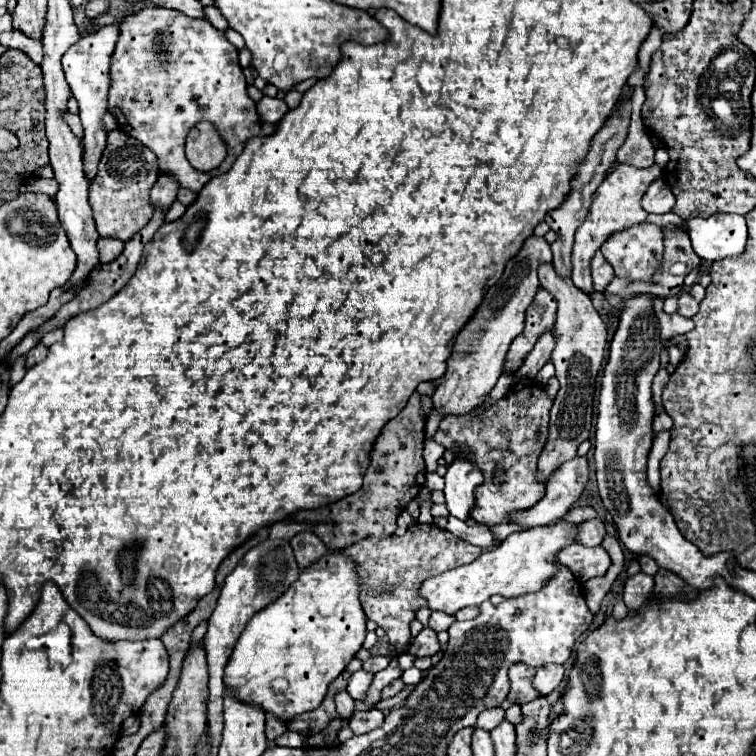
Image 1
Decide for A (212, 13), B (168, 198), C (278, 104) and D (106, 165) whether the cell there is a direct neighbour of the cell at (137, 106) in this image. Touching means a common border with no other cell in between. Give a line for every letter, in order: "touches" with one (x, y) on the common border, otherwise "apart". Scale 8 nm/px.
A: touches (212, 24)
B: touches (171, 177)
C: touches (258, 113)
D: touches (143, 145)

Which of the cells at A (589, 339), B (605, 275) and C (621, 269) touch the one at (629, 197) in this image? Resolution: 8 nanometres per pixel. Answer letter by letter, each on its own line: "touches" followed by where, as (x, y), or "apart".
A: touches (578, 287)
B: touches (590, 269)
C: touches (620, 230)

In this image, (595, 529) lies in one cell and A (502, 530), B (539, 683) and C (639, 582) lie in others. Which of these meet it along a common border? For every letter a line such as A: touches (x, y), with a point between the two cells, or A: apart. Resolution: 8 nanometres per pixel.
A: apart
B: apart
C: apart

